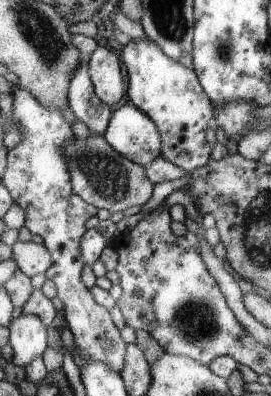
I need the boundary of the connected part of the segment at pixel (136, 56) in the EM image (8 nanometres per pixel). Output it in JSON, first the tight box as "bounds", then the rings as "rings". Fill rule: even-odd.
{"bounds":[121,40,217,173],"rings":[[[131,40],[121,51],[121,57],[125,69],[128,69],[130,102],[149,113],[149,117],[153,117],[153,121],[161,125],[165,149],[160,149],[160,155],[186,173],[207,165],[211,149],[217,141],[217,125],[213,113],[214,105],[204,92],[197,74],[180,62],[173,61],[173,58],[151,40]]]}

